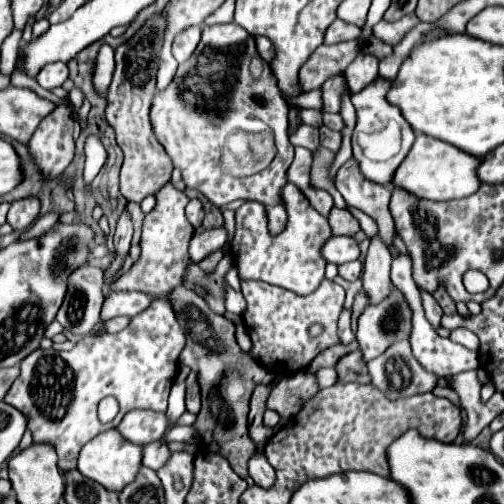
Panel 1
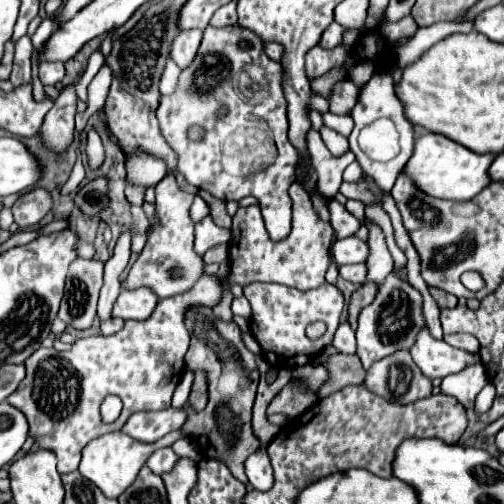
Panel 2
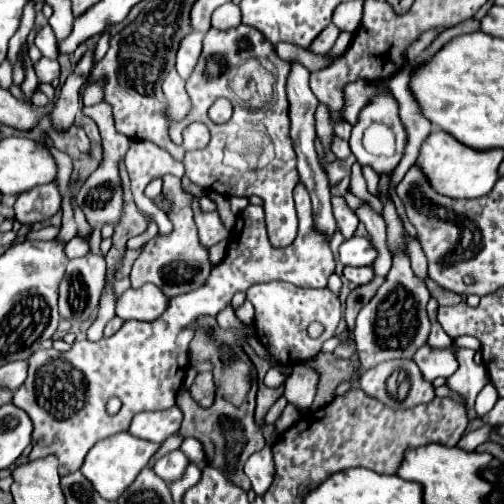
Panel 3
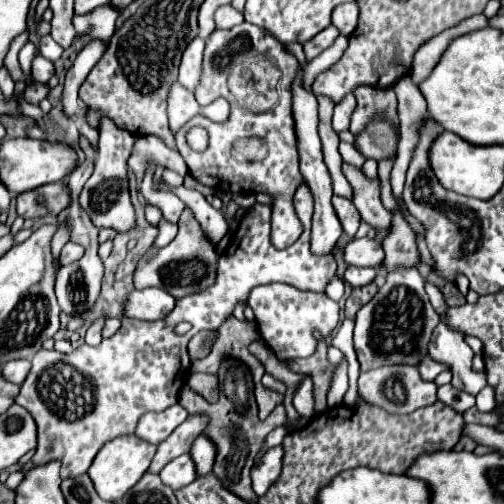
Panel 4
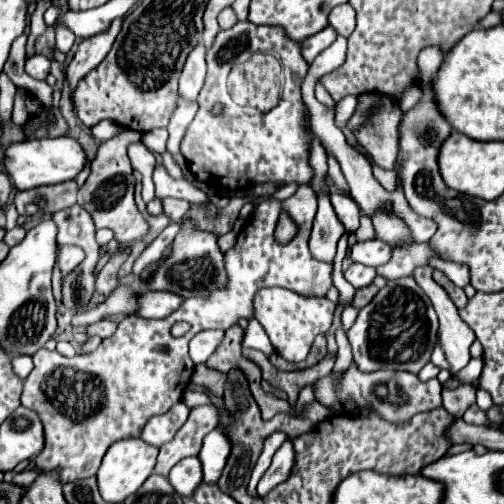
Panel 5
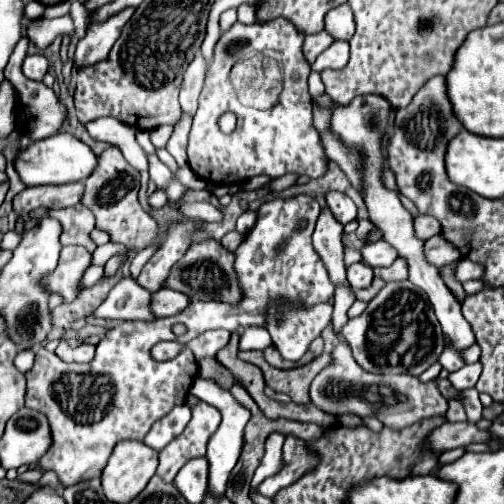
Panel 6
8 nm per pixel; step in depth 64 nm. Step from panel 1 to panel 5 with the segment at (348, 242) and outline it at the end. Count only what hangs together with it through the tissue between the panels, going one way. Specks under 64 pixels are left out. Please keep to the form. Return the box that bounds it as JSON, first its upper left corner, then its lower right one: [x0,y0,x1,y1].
[350,240,390,266]

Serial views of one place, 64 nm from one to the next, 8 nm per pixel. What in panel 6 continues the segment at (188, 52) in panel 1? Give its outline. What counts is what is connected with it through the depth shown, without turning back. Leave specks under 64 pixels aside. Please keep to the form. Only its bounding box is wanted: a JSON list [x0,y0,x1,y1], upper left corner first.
[180,52,206,114]

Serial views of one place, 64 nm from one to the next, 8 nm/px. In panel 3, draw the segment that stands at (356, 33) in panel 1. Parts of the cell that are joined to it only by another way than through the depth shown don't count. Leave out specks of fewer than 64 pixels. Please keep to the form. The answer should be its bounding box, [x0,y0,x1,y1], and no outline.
[310,24,340,54]

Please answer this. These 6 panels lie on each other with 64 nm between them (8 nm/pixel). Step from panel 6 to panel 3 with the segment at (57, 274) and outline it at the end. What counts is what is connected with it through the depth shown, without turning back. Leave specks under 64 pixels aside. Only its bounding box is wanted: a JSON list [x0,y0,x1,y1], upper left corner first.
[66,238,90,258]

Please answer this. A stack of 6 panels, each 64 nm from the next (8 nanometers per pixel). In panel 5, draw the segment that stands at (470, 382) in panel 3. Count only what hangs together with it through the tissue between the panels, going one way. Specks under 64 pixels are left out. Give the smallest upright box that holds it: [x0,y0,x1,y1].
[414,266,474,388]

